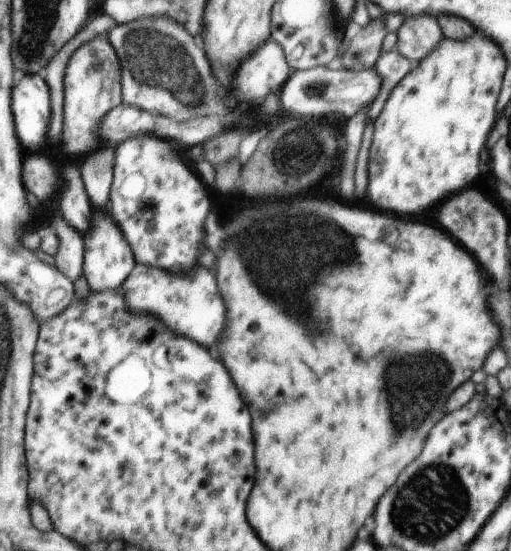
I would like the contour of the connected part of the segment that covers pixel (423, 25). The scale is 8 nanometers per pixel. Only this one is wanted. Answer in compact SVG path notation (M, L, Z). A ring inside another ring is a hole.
M410 17L397 29L395 49L412 64L418 63L442 39L434 17Z

